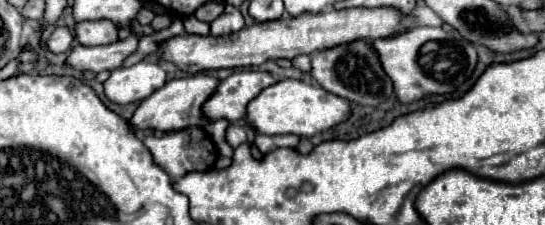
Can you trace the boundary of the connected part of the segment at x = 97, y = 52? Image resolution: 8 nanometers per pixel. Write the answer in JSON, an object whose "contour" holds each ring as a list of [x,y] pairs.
{"contour":[[[131,27],[131,35],[125,40],[107,44],[107,46],[75,46],[71,48],[71,52],[67,54],[65,64],[75,68],[75,70],[91,70],[91,72],[101,72],[101,70],[113,70],[119,68],[121,62],[135,52],[139,39],[137,38],[134,30]]]}

